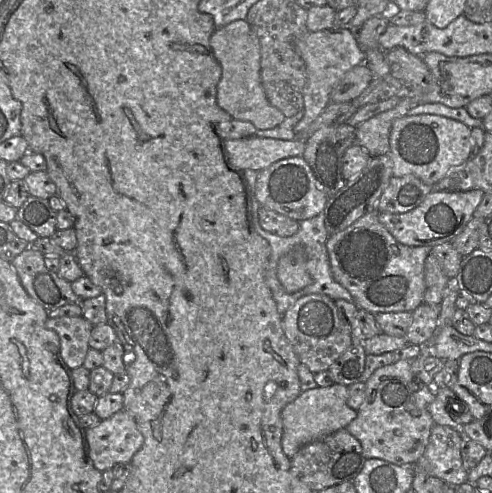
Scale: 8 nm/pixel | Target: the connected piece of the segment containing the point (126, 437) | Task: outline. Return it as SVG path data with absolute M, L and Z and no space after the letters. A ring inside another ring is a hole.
M121 410L86 429L88 455L100 472L131 463L143 445L143 435L134 418Z

